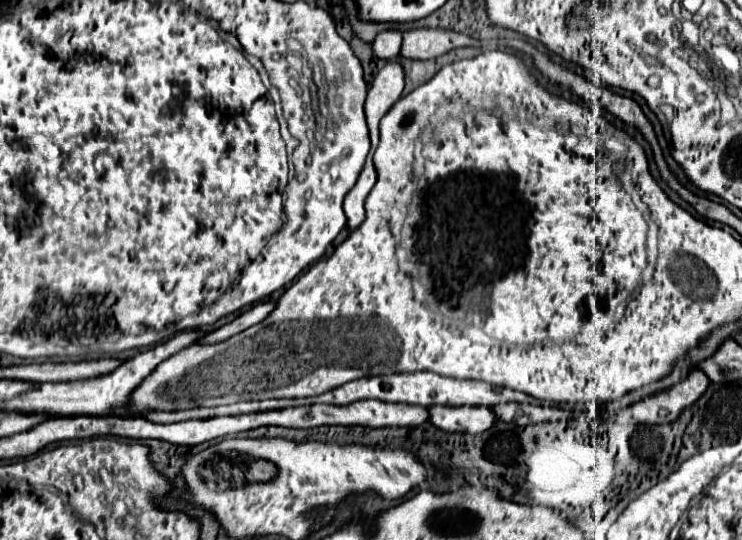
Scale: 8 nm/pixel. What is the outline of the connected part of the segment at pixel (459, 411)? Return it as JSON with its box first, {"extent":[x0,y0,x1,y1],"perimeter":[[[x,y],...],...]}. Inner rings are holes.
{"extent":[429,406,497,432],"perimeter":[[[429,406],[431,422],[445,430],[445,432],[485,432],[485,428],[491,428],[497,422],[497,414],[493,414],[489,408],[449,408],[449,406]]]}

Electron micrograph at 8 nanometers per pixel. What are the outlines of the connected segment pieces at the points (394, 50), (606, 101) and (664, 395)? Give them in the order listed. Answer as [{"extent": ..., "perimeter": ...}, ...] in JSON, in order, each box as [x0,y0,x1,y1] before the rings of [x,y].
[{"extent":[373,30,401,58],"perimeter":[[[383,30],[377,34],[375,42],[373,42],[373,52],[377,58],[397,58],[401,52],[401,32],[399,30]]]},{"extent":[603,88,667,170],"perimeter":[[[603,88],[603,108],[607,108],[611,114],[615,114],[617,118],[621,118],[623,122],[637,126],[643,132],[643,136],[649,140],[649,144],[653,146],[653,154],[655,154],[657,164],[667,170],[667,162],[663,158],[661,146],[657,142],[653,124],[649,122],[649,118],[643,114],[641,106],[633,98],[627,98],[627,96],[621,96],[621,94],[617,94],[617,92],[609,90],[609,88]]]},{"extent":[633,370,711,424],"perimeter":[[[693,370],[683,384],[633,404],[633,418],[641,424],[669,424],[677,420],[677,416],[685,408],[695,404],[705,394],[705,388],[709,388],[709,384],[711,380],[701,374],[701,370]]]}]

